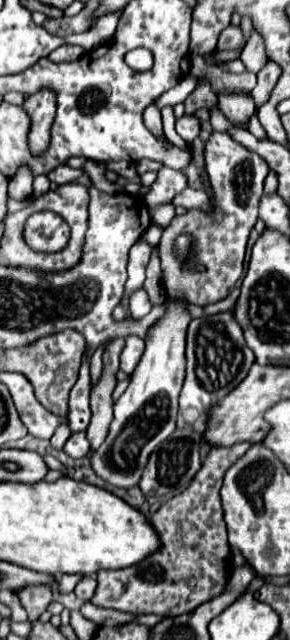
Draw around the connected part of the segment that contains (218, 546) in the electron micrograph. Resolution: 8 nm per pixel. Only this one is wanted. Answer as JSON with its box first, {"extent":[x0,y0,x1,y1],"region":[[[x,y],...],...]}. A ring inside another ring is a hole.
{"extent":[91,443,249,617],"region":[[[239,443],[233,447],[211,449],[191,485],[161,505],[153,515],[151,523],[161,537],[161,549],[129,569],[97,573],[97,593],[91,603],[133,615],[155,613],[175,617],[221,595],[229,585],[231,547],[225,533],[219,489],[229,465],[243,457],[249,447],[249,443]]]}

